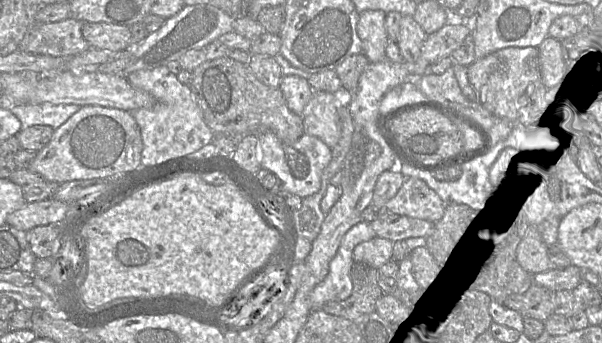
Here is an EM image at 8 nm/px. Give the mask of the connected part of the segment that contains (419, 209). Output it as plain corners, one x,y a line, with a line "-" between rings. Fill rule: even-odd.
405,177
397,194
386,203
386,210
398,215
438,222
446,203
423,180

